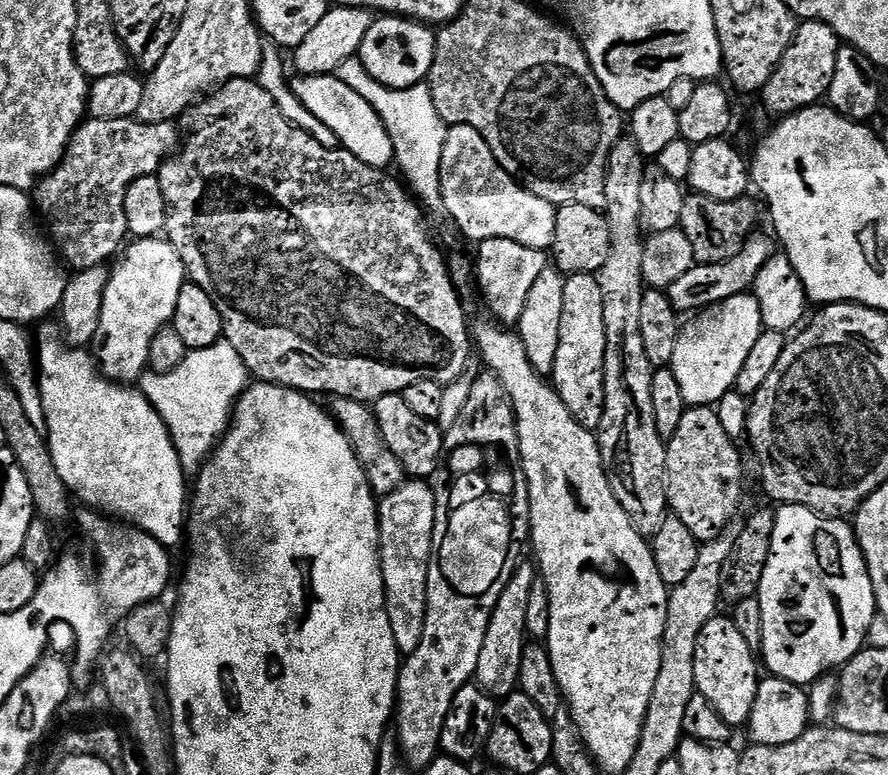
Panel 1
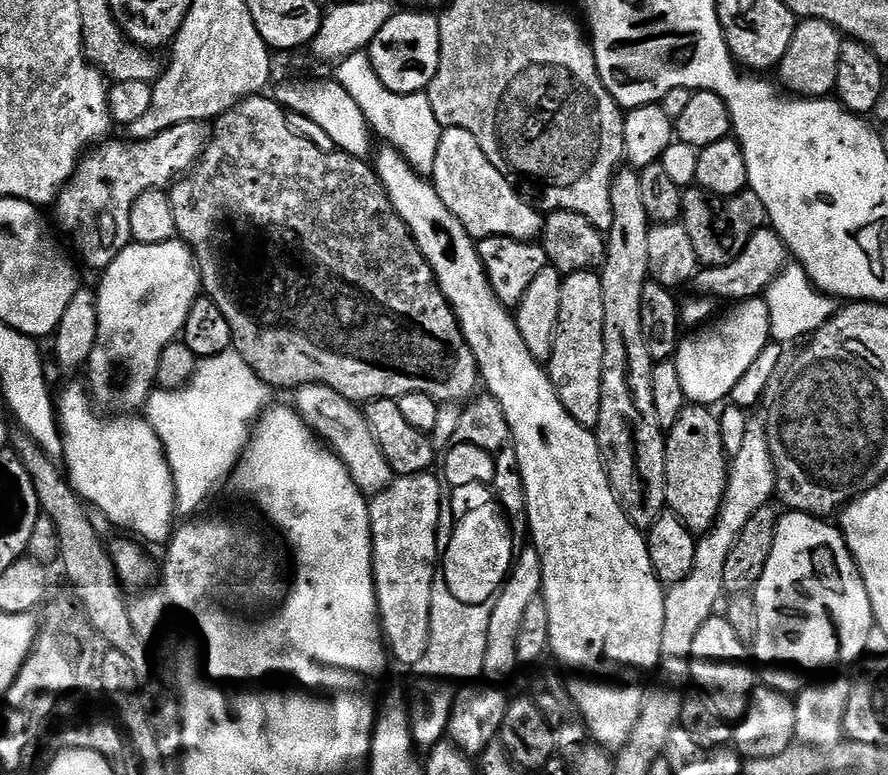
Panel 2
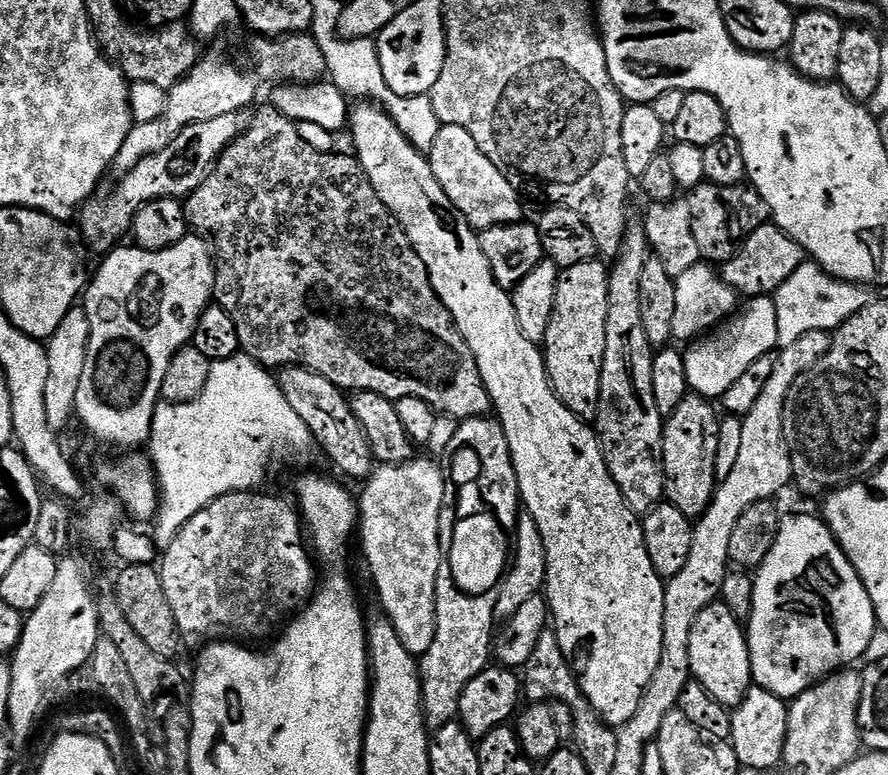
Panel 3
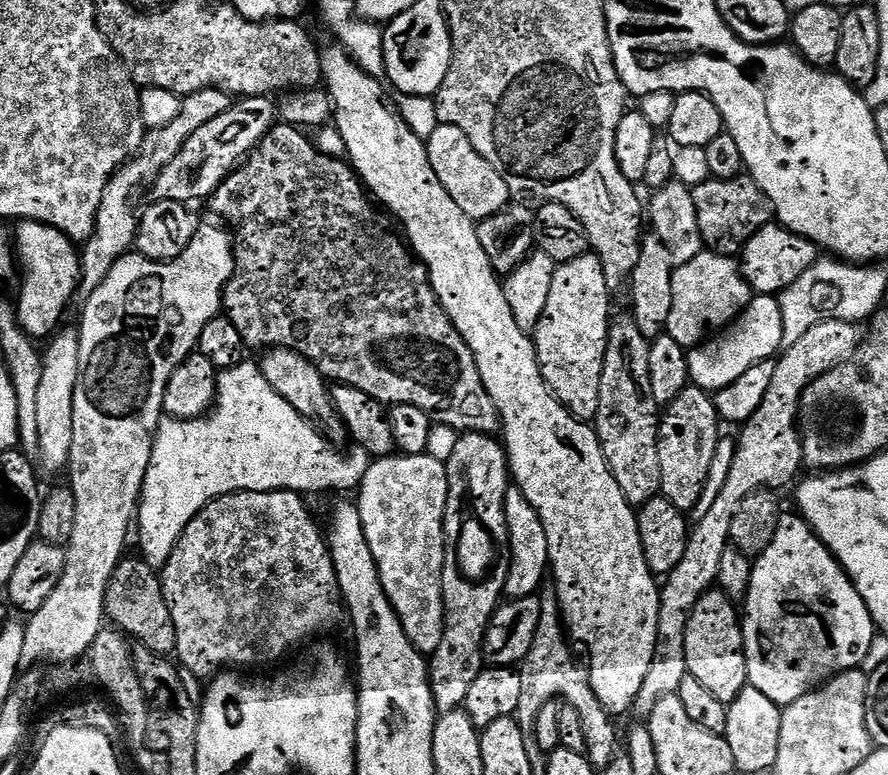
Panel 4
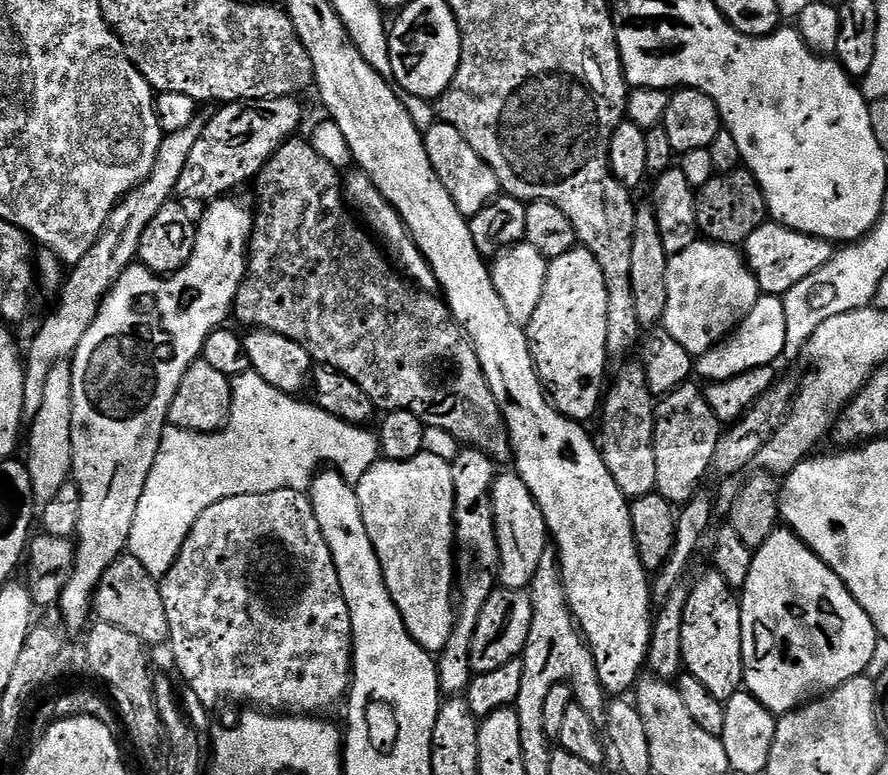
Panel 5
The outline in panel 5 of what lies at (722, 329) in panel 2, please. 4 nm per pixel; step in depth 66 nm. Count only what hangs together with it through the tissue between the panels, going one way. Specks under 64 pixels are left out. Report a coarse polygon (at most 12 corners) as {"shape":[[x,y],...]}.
{"shape":[[760,301],[727,340],[695,361],[705,381],[776,364],[789,309]]}

